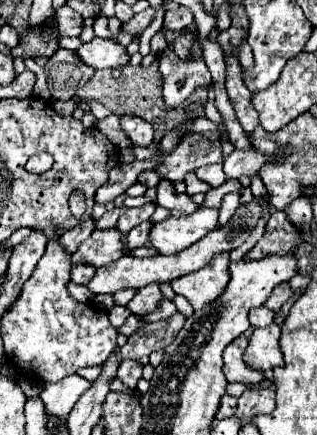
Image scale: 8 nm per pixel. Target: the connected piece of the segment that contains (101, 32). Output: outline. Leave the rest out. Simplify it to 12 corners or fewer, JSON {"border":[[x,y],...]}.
{"border":[[98,16],[94,32],[98,38],[112,38],[108,18]]}

